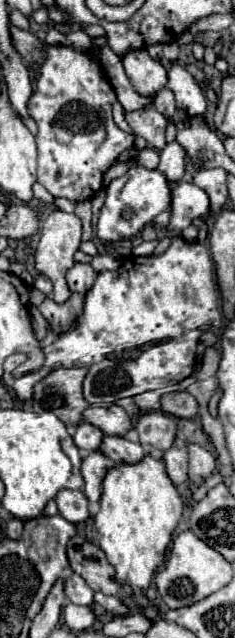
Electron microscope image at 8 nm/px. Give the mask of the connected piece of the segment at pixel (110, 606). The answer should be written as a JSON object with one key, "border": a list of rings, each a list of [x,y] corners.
{"border":[[[95,591],[93,603],[103,605],[103,607],[105,607],[107,611],[111,611],[113,615],[127,615],[127,613],[129,613],[129,609],[123,605],[123,601],[121,601],[119,597],[109,597],[109,595],[101,593],[101,591]]]}

